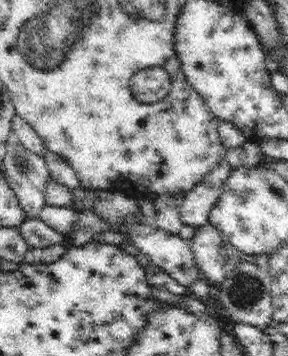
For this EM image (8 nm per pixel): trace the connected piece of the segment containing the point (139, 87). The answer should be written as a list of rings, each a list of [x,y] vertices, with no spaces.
[[[164,67],[144,68],[134,74],[130,89],[138,102],[146,104],[160,102],[168,97],[172,89],[172,80]]]

